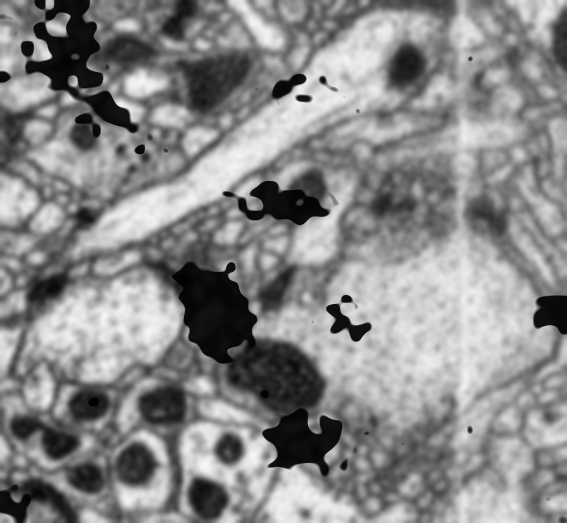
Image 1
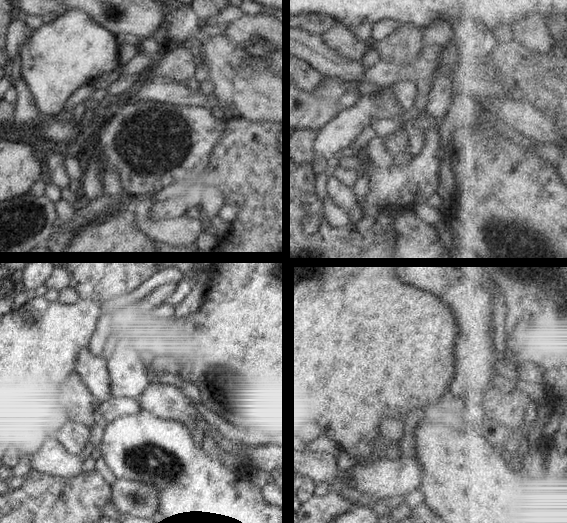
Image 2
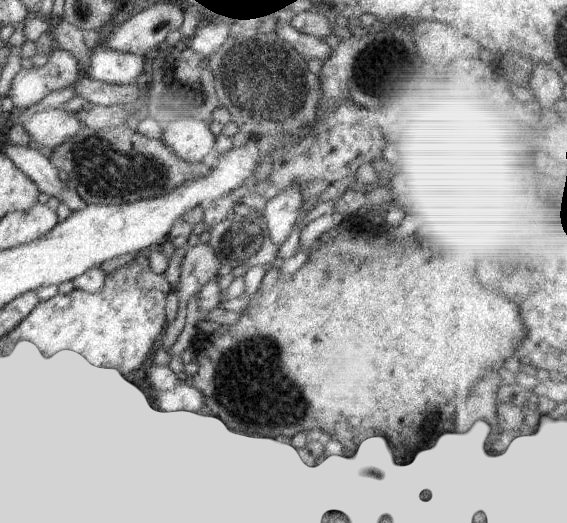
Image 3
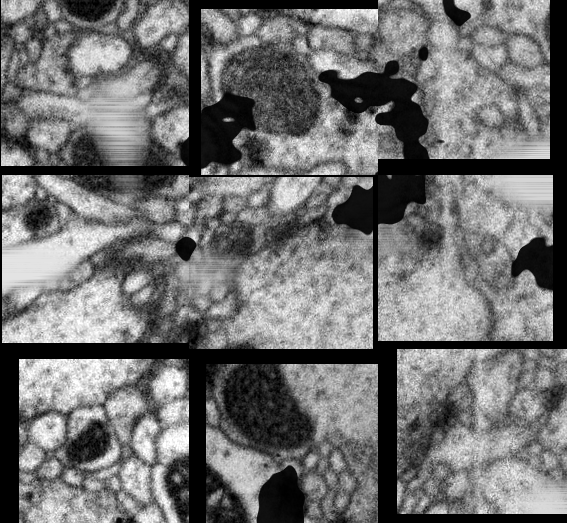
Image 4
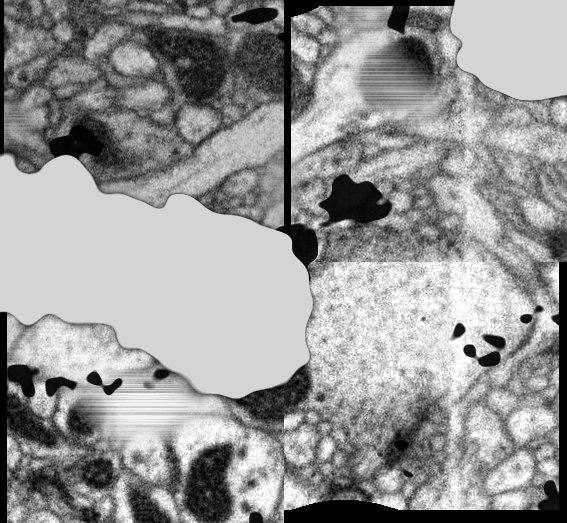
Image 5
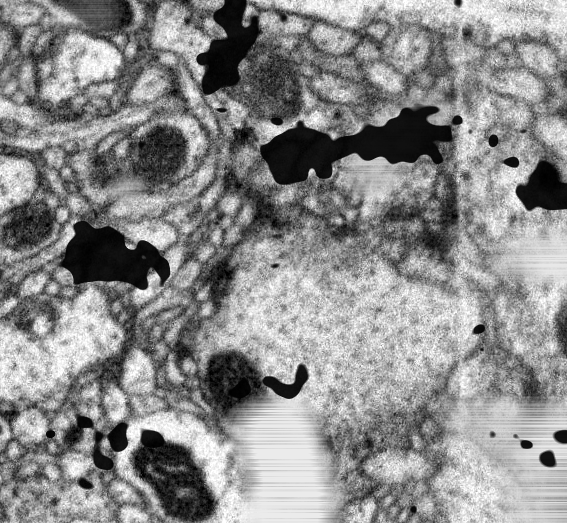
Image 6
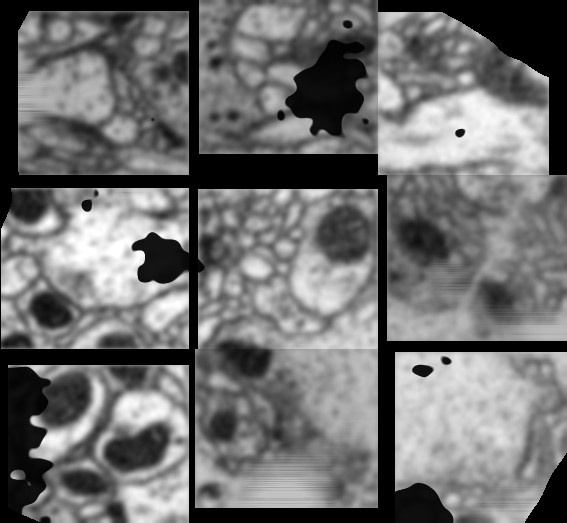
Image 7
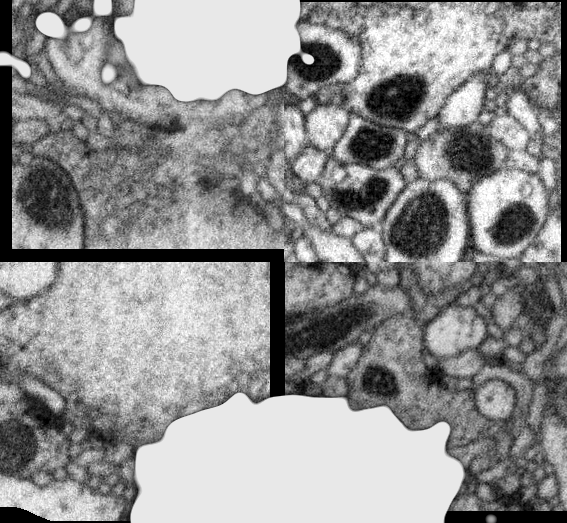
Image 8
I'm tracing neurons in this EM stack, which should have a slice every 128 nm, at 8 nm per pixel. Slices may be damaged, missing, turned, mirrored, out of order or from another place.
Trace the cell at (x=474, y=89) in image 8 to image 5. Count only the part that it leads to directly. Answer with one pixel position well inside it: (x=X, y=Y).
(x=279, y=219)

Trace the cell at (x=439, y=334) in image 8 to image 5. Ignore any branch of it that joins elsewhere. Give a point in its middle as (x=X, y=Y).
(x=130, y=58)

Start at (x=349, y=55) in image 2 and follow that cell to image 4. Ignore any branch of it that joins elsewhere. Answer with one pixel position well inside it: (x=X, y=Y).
(x=343, y=42)

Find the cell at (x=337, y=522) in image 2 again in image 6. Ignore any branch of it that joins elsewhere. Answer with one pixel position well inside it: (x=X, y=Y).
(x=357, y=516)

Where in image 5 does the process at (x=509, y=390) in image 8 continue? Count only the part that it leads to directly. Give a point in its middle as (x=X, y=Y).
(x=195, y=123)

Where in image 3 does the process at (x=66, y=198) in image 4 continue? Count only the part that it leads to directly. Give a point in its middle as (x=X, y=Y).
(x=44, y=175)

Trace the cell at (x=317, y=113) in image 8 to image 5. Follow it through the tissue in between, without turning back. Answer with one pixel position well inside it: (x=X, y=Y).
(x=42, y=398)

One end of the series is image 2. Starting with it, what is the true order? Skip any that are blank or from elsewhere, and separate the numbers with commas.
2, 6, 4, 3, 5, 1, 7, 8

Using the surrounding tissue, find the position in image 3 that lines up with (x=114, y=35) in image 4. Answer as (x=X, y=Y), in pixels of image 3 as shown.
(x=113, y=43)

